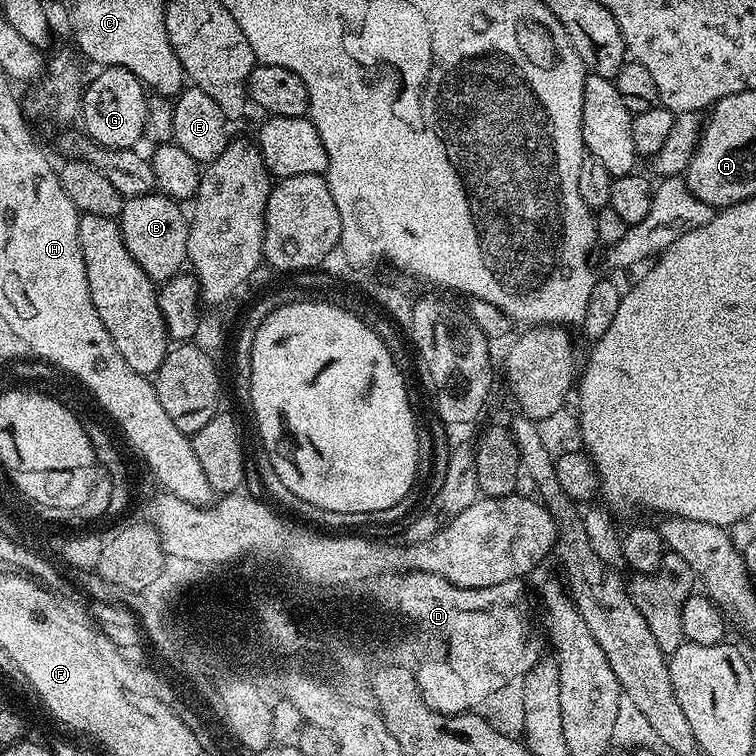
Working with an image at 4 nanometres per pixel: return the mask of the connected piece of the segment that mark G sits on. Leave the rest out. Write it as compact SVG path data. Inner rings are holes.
M101 67L97 72L100 73L93 80L91 77L87 81L84 98L80 101L83 131L89 140L104 148L136 148L144 140L149 93L130 70Z

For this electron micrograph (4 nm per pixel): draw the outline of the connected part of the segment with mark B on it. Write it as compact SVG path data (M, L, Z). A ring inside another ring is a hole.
M153 190L144 196L130 196L123 201L123 208L118 217L120 233L126 250L146 270L154 282L163 282L172 276L181 275L188 259L189 217L179 203L168 196Z

